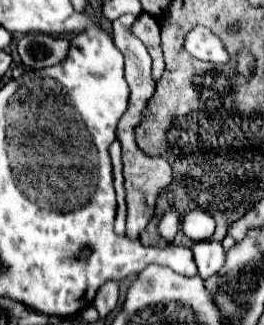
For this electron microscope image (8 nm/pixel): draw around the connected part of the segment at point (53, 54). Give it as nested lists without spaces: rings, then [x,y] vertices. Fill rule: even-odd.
[[[28,33],[16,41],[20,59],[30,69],[44,69],[60,63],[68,53],[70,39],[56,39],[50,35]]]

